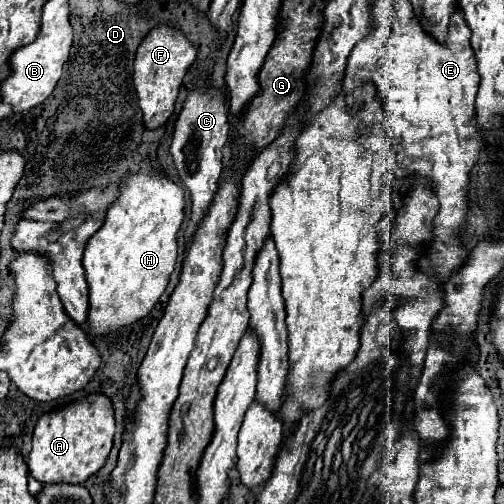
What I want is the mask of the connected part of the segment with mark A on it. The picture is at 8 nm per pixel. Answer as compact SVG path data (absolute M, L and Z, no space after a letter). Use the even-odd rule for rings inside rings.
M92 394L86 400L72 402L38 418L32 436L32 452L28 456L28 468L40 484L84 484L104 466L112 444L114 408L106 396Z

